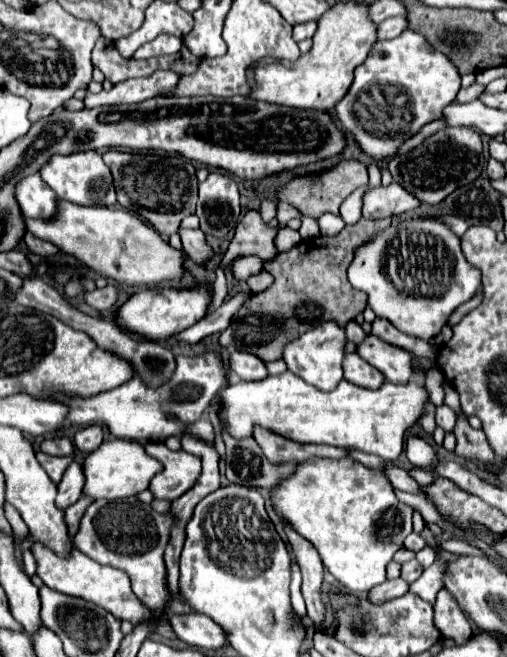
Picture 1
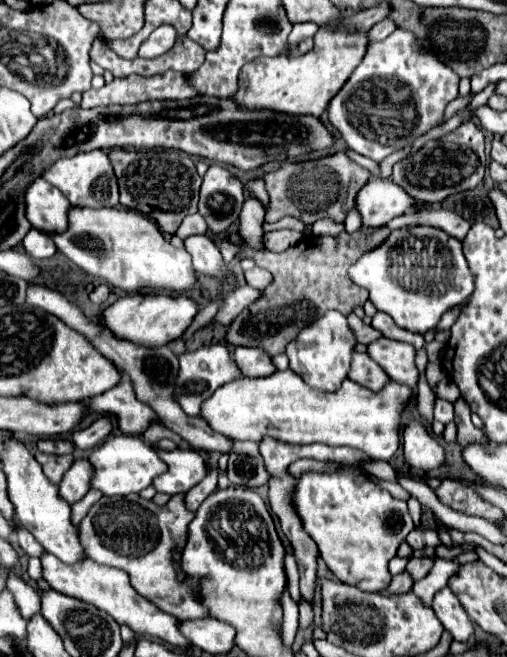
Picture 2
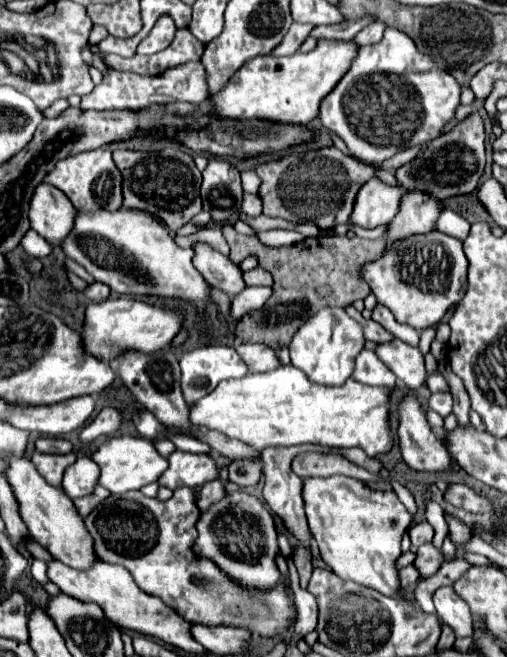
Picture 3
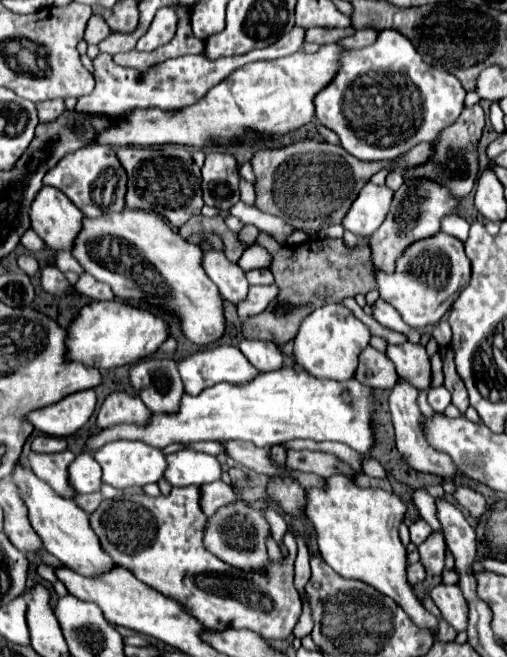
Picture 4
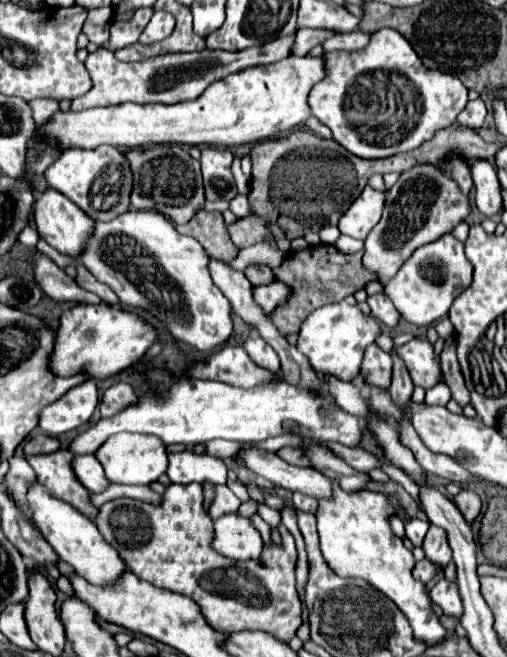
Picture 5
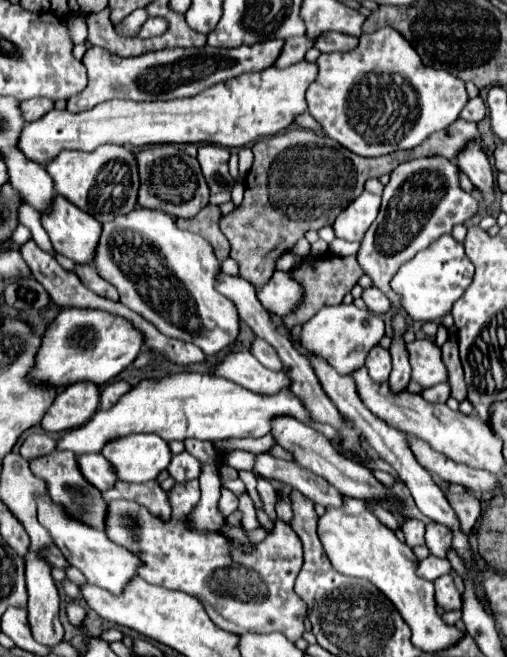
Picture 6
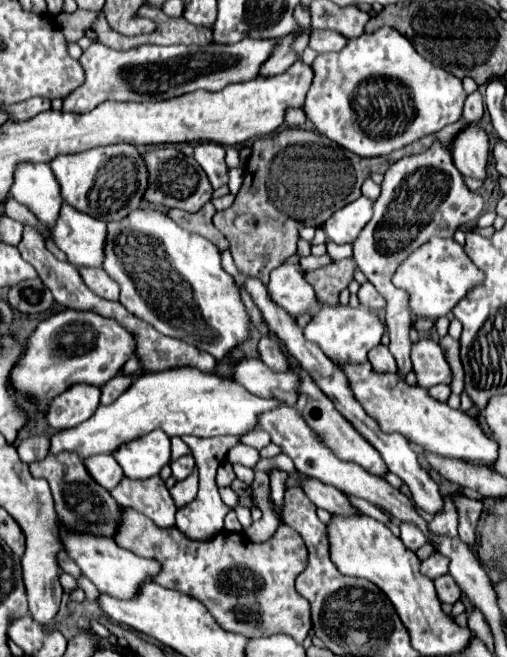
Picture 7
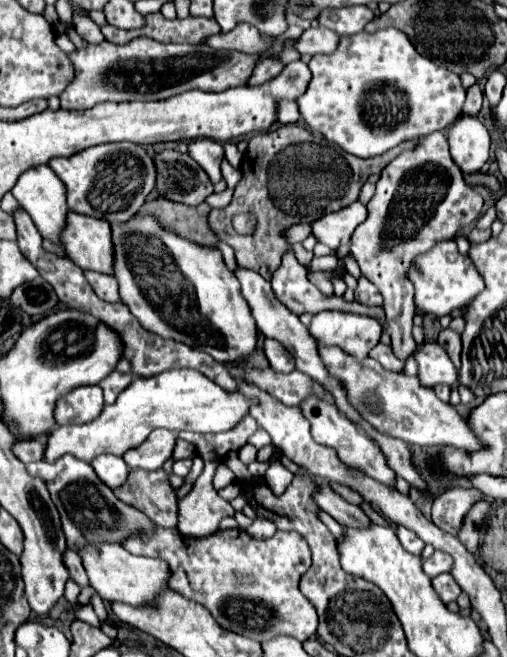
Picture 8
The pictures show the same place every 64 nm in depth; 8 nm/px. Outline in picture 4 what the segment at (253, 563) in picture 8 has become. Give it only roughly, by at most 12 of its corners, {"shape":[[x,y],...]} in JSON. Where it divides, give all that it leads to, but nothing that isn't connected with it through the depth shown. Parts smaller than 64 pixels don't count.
{"shape":[[200,488],[90,514],[102,550],[206,628],[286,638],[296,540],[268,574],[204,552]]}

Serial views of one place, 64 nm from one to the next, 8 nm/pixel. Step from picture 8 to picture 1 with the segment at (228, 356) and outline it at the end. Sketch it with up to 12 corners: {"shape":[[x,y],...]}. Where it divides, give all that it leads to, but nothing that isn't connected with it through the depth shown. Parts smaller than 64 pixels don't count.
{"shape":[[58,200],[26,232],[118,284],[184,272],[182,252],[126,208]]}

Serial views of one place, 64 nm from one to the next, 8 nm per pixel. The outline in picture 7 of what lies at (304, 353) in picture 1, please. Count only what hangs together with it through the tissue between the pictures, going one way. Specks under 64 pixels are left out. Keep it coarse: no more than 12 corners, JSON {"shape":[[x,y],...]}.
{"shape":[[324,306],[304,328],[336,364],[362,364],[380,344],[368,308]]}

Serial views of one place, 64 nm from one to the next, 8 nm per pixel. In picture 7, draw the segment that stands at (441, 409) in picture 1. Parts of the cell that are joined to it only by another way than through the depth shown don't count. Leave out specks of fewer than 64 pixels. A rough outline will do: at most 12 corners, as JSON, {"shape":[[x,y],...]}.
{"shape":[[448,384],[432,386],[428,390],[434,400],[446,402],[450,396]]}

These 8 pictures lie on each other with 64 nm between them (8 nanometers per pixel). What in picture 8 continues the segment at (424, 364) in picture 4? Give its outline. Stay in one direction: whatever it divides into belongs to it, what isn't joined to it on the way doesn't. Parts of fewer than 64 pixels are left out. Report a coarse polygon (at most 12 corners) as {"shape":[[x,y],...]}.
{"shape":[[438,342],[414,350],[420,384],[452,386],[456,368]]}

